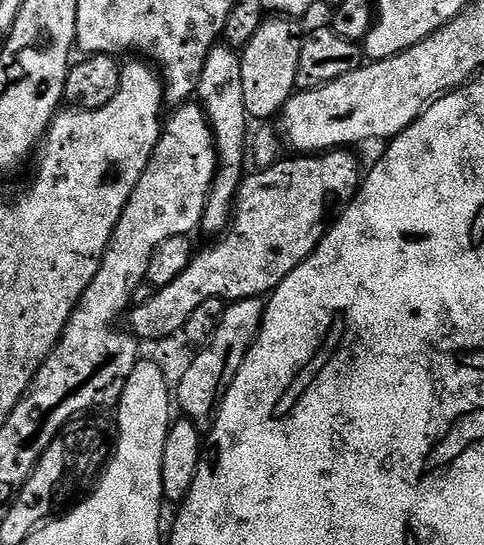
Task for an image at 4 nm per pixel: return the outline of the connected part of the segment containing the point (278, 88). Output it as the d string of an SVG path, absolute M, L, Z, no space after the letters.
M285 16L267 17L256 28L252 40L240 51L240 73L244 84L244 108L251 119L281 115L288 99L296 92L296 72L300 62L302 38L293 21Z

